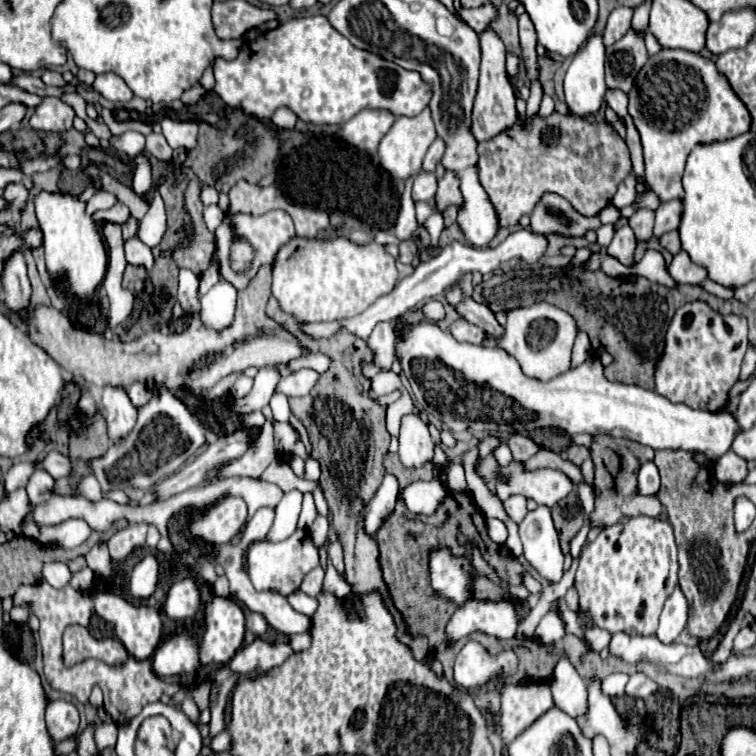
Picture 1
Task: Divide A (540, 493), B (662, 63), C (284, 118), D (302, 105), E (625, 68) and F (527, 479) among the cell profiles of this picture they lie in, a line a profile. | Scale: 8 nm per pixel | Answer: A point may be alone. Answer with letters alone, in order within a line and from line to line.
A F
B
C
D
E

